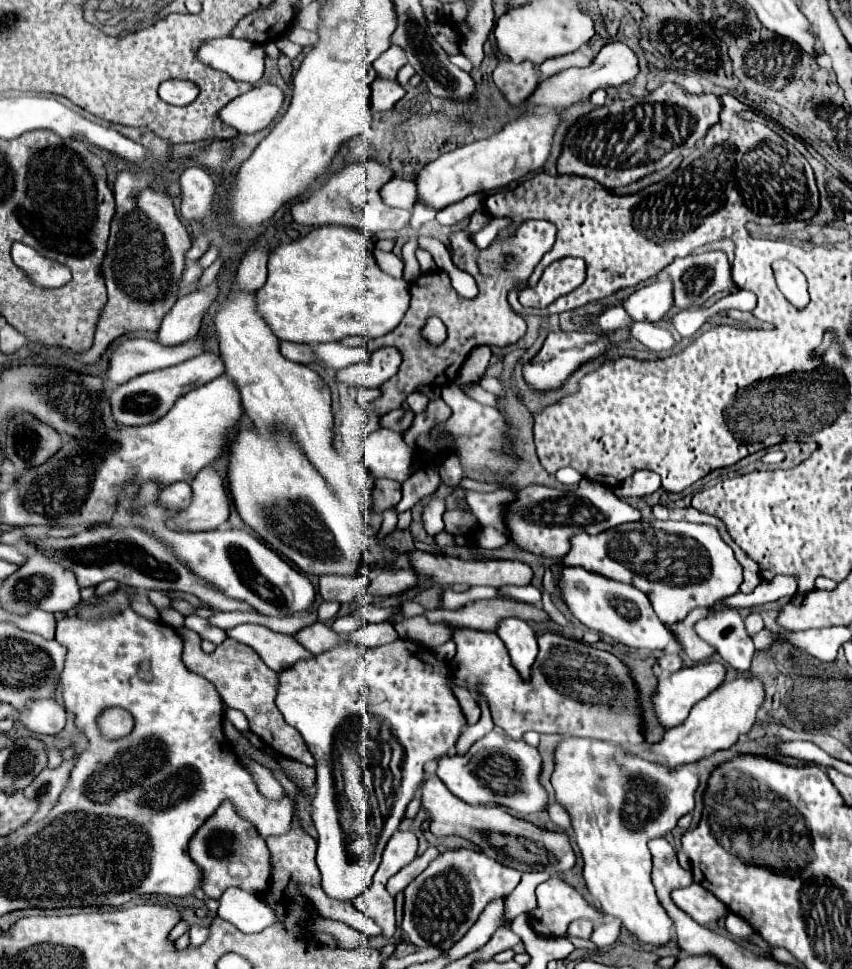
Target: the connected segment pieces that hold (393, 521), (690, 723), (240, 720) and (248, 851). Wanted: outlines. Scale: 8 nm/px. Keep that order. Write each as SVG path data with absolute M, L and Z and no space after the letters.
M387 509L383 513L383 523L381 523L381 529L379 529L379 539L393 533L395 531L395 525L397 525L397 515L393 509Z
M735 679L729 683L719 685L715 693L699 701L689 713L689 717L677 725L665 731L663 739L649 749L651 761L665 765L667 769L675 771L679 765L697 763L705 757L711 757L715 751L729 749L741 733L747 733L755 725L757 711L763 703L763 687L757 679Z
M227 708L225 717L226 719L229 719L229 721L231 721L234 727L239 731L248 730L249 725L248 725L247 718L241 711Z
M229 801L221 803L219 809L205 821L205 825L189 841L189 855L195 865L207 871L203 881L203 891L211 899L219 899L229 887L240 887L242 890L261 895L269 887L271 863L269 849L257 831L243 821Z

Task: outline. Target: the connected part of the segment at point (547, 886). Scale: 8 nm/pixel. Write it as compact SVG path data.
M549 877L547 881L541 883L536 888L537 896L537 908L531 909L527 913L529 917L529 925L531 929L537 933L537 935L544 935L547 937L560 937L565 933L567 925L573 921L573 919L579 919L579 917L587 917L591 921L601 921L603 913L597 913L571 885L567 885L563 879L559 877Z

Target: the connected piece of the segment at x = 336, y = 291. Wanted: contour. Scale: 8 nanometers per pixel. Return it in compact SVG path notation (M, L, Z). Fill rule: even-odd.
M331 225L313 229L307 237L295 239L291 243L283 243L275 247L269 255L269 277L267 283L257 291L259 313L271 327L271 331L281 341L291 343L331 343L341 341L351 335L361 337L381 337L381 333L389 333L399 325L411 295L405 289L405 279L395 279L387 273L381 273L379 265L375 265L373 243L359 231L351 227L335 227Z

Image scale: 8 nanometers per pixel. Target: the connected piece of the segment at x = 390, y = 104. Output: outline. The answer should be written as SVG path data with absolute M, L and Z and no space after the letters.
M375 79L371 85L371 95L373 95L373 101L371 101L373 113L381 113L381 111L393 109L395 103L405 97L405 89L397 81Z

